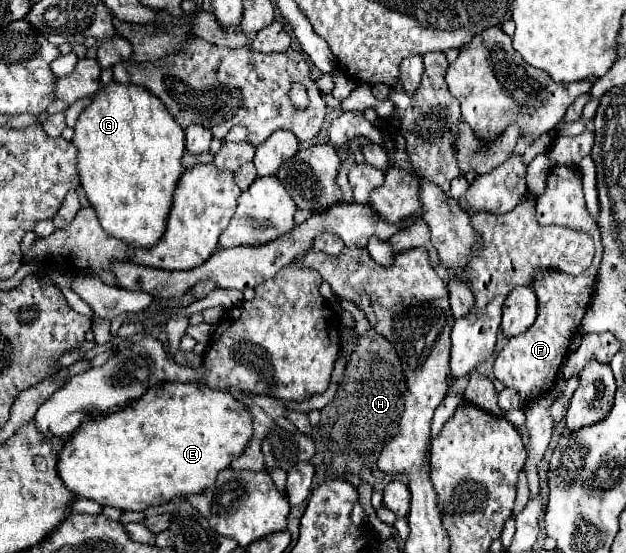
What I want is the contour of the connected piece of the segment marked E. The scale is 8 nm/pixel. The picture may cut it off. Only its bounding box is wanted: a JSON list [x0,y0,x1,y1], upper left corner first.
[59,382,253,512]

